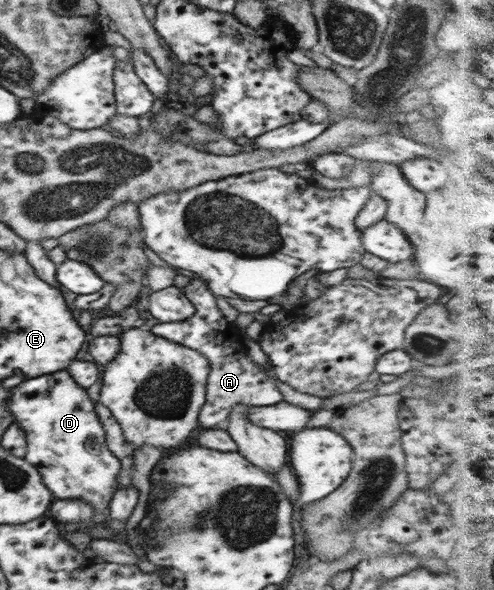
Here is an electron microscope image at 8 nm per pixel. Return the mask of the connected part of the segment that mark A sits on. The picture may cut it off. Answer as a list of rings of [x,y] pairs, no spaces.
[[[191,279],[183,288],[187,299],[195,306],[193,317],[185,321],[173,321],[165,325],[149,325],[151,333],[164,337],[176,344],[202,353],[210,363],[210,372],[206,383],[205,404],[201,408],[201,429],[224,427],[235,405],[242,403],[249,407],[271,406],[284,401],[275,379],[265,374],[265,370],[247,356],[243,339],[234,323],[226,320],[216,302],[216,295],[208,288],[203,279]]]

